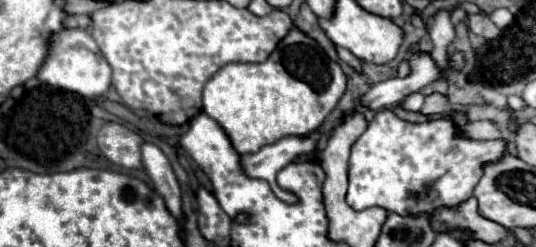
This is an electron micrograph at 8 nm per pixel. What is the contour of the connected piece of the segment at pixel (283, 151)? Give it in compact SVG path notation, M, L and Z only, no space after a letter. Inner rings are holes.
M319 132L309 134L305 138L287 136L271 146L263 146L257 154L241 156L241 168L249 178L263 178L273 186L277 172L285 168L289 162L293 162L297 156L313 152L317 140Z

